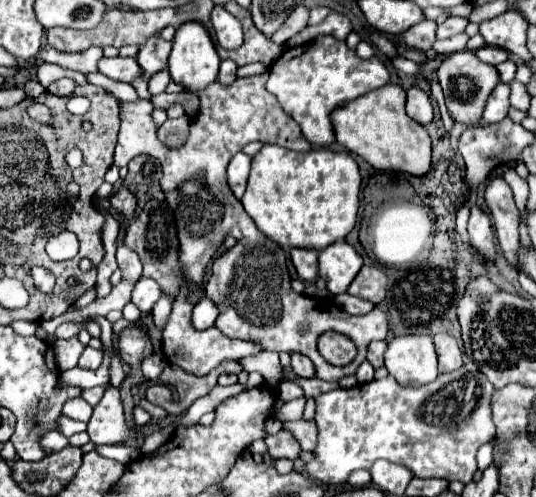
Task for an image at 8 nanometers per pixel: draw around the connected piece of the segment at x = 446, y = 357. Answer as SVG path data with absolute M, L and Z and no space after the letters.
M448 333L434 335L434 345L436 345L436 353L438 353L440 373L454 371L454 369L462 367L462 353L460 353L460 347L452 335L448 335Z

